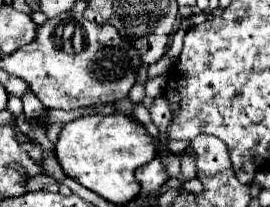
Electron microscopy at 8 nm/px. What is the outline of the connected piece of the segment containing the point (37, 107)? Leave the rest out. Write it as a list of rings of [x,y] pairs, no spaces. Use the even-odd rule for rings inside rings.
[[[30,90],[23,96],[23,110],[28,119],[33,120],[43,111],[44,106]]]

